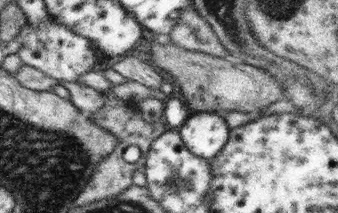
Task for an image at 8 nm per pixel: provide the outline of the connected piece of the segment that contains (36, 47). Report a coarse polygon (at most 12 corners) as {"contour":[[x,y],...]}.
{"contour":[[56,20],[17,36],[24,65],[79,83],[100,56],[86,37]]}

